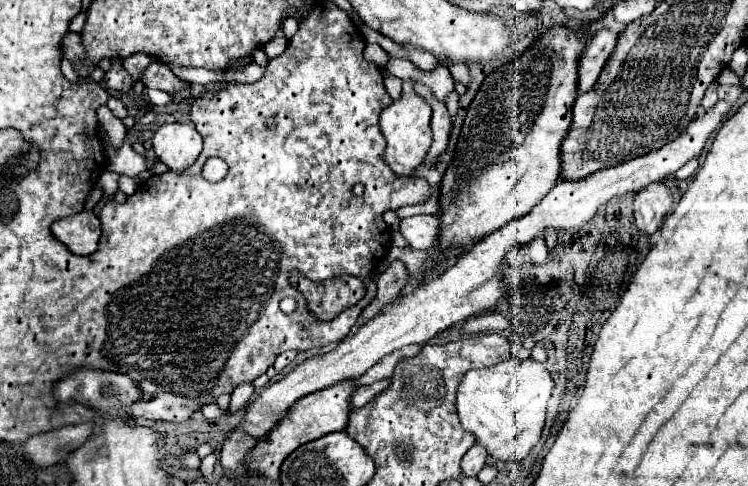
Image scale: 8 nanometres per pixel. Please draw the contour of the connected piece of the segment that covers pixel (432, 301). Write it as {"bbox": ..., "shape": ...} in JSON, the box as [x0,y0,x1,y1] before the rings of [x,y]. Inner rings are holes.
{"bbox":[237,101,731,439],"shape":[[[717,101],[717,105],[711,111],[705,111],[705,115],[701,115],[689,123],[685,135],[677,137],[669,145],[663,145],[661,149],[655,149],[653,153],[647,153],[645,157],[631,159],[623,165],[595,171],[585,179],[557,183],[549,191],[549,195],[543,197],[543,201],[529,215],[519,217],[517,221],[509,221],[509,225],[497,229],[495,233],[485,235],[467,253],[463,253],[453,267],[445,269],[435,279],[417,285],[413,291],[407,291],[389,309],[385,309],[377,317],[369,319],[363,327],[359,327],[357,335],[345,337],[333,351],[321,353],[321,355],[315,355],[315,357],[303,361],[289,375],[285,375],[281,381],[265,387],[261,391],[261,395],[247,407],[243,423],[237,429],[241,429],[245,435],[249,435],[253,439],[261,439],[281,419],[281,413],[285,413],[301,397],[317,393],[317,391],[327,389],[331,385],[337,385],[341,381],[361,377],[371,365],[375,365],[387,353],[401,349],[405,345],[425,343],[431,337],[435,337],[439,331],[445,331],[455,323],[463,323],[465,319],[475,317],[475,315],[495,307],[497,301],[507,294],[503,285],[505,281],[503,281],[499,267],[502,266],[504,257],[511,247],[527,245],[533,237],[543,235],[545,227],[549,227],[549,225],[553,225],[555,229],[569,229],[569,227],[585,225],[589,219],[593,219],[597,207],[607,203],[611,197],[625,195],[625,193],[637,193],[637,191],[645,189],[649,183],[661,181],[661,179],[673,175],[689,159],[697,159],[701,155],[705,141],[709,139],[709,135],[719,127],[719,123],[729,113],[731,113],[731,105],[725,101]]]}

